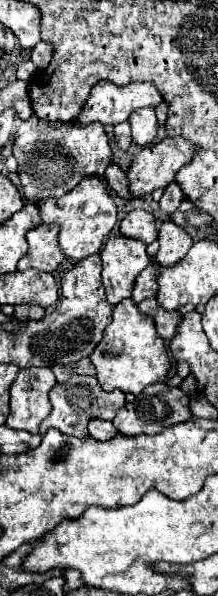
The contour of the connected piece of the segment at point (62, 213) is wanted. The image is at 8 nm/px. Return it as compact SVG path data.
M87 177L75 187L75 191L69 191L61 199L47 199L47 203L37 203L37 207L41 211L43 223L57 223L61 227L59 245L63 247L65 255L75 261L99 253L105 237L117 223L117 205L99 177Z

